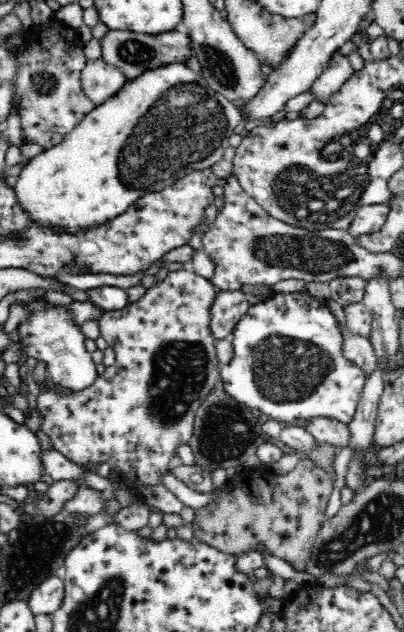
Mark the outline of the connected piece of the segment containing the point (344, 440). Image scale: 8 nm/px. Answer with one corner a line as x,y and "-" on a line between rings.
314,417
302,420
301,425
316,441
330,443
338,448
348,444
350,430
342,421
328,417

